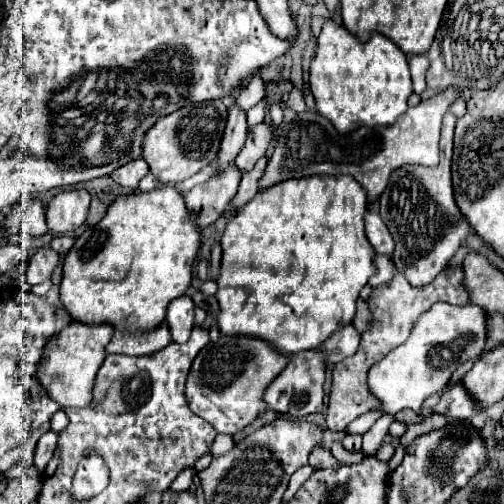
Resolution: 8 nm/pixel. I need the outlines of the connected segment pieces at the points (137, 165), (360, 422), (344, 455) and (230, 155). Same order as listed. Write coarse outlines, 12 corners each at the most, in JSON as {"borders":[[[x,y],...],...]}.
{"borders":[[[143,159],[131,161],[111,177],[129,189],[137,189],[139,181],[149,173]],[[369,411],[357,417],[347,433],[365,433],[383,411]],[[333,443],[331,453],[339,463],[359,463],[363,451],[347,451]],[[229,107],[219,161],[235,161],[249,133],[247,113]]]}

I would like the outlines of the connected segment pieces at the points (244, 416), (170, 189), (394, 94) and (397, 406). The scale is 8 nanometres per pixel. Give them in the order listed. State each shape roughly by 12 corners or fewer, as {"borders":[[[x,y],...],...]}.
{"borders":[[[221,335],[195,357],[187,401],[217,433],[269,407],[287,365],[265,339]],[[173,185],[117,197],[63,263],[73,319],[149,331],[201,249]],[[327,19],[309,83],[341,134],[391,125],[413,93],[403,51]],[[435,303],[369,369],[381,409],[421,411],[487,343],[483,307]]]}

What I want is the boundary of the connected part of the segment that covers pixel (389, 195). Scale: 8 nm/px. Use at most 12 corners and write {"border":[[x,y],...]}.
{"border":[[455,117],[441,163],[401,167],[379,197],[393,261],[431,283],[471,233],[451,183]]}

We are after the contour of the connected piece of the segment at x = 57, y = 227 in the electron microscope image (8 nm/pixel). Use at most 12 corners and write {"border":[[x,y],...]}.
{"border":[[69,189],[47,205],[47,227],[53,233],[79,229],[91,195]]}

